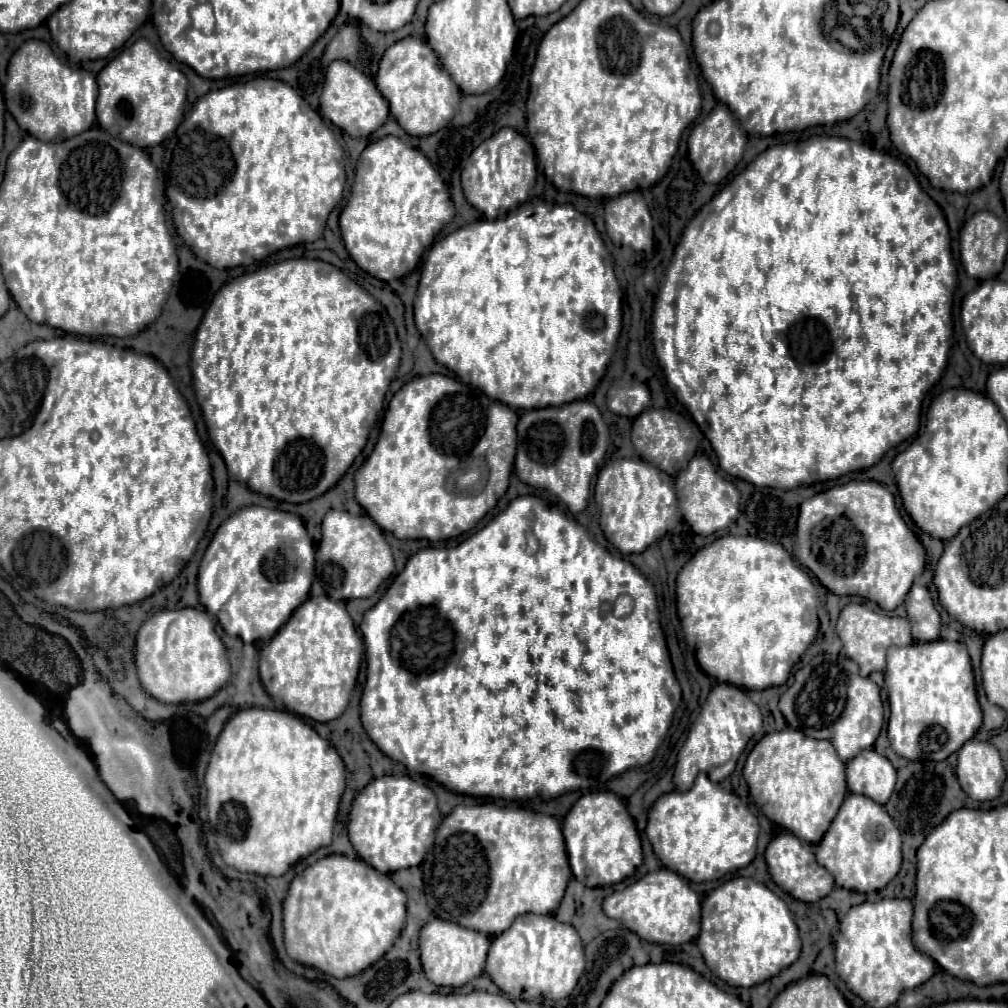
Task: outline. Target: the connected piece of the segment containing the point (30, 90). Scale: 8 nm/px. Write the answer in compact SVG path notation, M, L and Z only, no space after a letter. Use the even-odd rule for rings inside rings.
M27 40L11 58L3 86L5 108L17 124L43 142L61 142L89 130L95 122L97 82L87 70L77 70L57 58L43 40Z

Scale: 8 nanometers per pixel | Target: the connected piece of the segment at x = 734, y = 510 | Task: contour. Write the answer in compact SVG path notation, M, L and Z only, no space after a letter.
M695 456L689 462L689 466L677 474L675 491L673 485L671 492L675 494L675 502L677 499L675 506L678 507L675 508L675 512L679 512L678 508L681 508L685 522L699 536L711 536L711 534L727 528L739 516L739 498L741 498L739 490L735 488L733 482L729 482L717 474L715 466L711 464L711 460L707 456Z

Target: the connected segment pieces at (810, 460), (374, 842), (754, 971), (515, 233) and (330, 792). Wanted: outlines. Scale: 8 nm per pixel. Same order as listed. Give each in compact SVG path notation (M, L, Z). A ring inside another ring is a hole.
M813 136L809 140L767 148L695 214L681 234L655 302L653 346L669 388L709 438L721 470L755 486L791 490L871 468L887 450L919 430L923 396L941 378L947 366L956 282L945 216L921 190L913 172L898 158L849 138ZM765 392L769 392L769 410L765 410ZM753 406L757 406L761 414L753 414Z
M381 776L369 782L353 800L349 814L349 840L361 860L387 874L421 864L427 850L433 846L441 818L431 788L409 776Z
M731 878L703 900L703 920L697 946L707 968L729 986L755 986L791 966L801 952L801 940L787 904L753 878Z
M533 198L511 210L505 217L496 220L477 220L467 224L443 240L435 242L425 258L425 266L419 280L419 290L415 298L415 324L425 342L429 342L429 350L435 360L457 374L457 378L469 386L477 386L477 390L489 394L489 398L507 404L509 408L545 408L561 406L573 400L587 398L599 380L603 378L607 364L613 356L617 336L621 330L621 290L615 276L611 256L605 250L605 244L593 224L593 220L581 212L577 212L571 204L549 204L541 199Z
M243 708L223 728L205 774L206 808L225 864L239 872L283 876L297 860L331 844L339 800L345 790L345 764L333 746L297 714L269 708Z

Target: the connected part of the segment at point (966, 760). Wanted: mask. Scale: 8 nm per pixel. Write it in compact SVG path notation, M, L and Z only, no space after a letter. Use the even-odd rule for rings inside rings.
M969 740L957 754L957 778L965 794L979 802L997 798L1007 780L997 748L989 742Z

